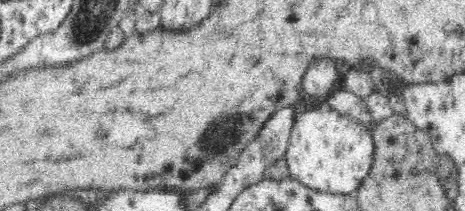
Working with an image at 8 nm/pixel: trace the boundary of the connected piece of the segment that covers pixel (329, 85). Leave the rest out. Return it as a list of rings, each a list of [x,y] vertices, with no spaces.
[[[326,58],[310,62],[306,74],[302,76],[302,93],[323,99],[336,90],[338,82],[336,63]]]

